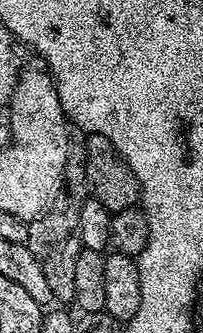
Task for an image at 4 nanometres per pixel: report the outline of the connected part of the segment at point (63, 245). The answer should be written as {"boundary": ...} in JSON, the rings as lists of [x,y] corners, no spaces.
{"boundary":[[[79,148],[71,152],[71,164],[65,162],[63,178],[51,203],[28,223],[29,238],[27,249],[41,262],[45,278],[51,291],[52,301],[70,305],[75,299],[73,290],[73,269],[77,267],[77,254],[84,248],[81,242],[81,206],[88,200],[87,179],[85,178],[85,156],[79,156]]]}

